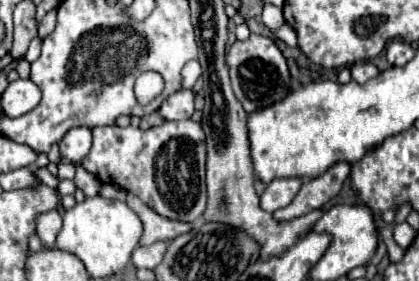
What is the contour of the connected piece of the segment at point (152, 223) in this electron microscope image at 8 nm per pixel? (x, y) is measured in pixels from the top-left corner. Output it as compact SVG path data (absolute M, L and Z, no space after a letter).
M128 193L126 195L126 205L132 207L132 211L140 217L142 225L144 225L144 233L140 239L140 245L150 245L154 241L168 241L168 239L176 239L182 233L188 233L192 229L190 223L182 223L182 221L172 221L166 219L162 215L158 215L156 211L152 211L146 203L142 203L136 195Z

